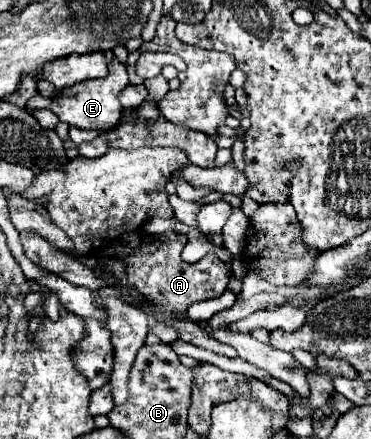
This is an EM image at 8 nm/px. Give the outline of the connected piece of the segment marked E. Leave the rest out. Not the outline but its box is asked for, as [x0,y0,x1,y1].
[26,59,128,131]

